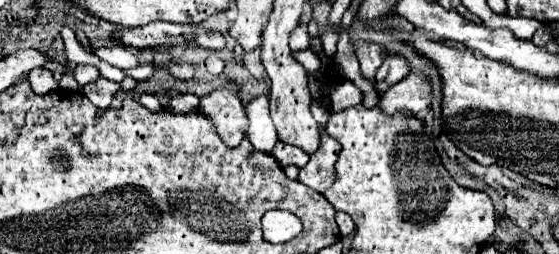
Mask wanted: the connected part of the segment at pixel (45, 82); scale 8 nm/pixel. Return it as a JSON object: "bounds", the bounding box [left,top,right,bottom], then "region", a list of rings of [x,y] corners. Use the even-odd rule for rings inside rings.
{"bounds":[27,69,59,93],"region":[[[33,69],[29,75],[27,75],[29,83],[31,83],[31,89],[35,89],[35,93],[51,93],[55,89],[59,89],[59,83],[57,79],[53,77],[51,71],[47,69]]]}

